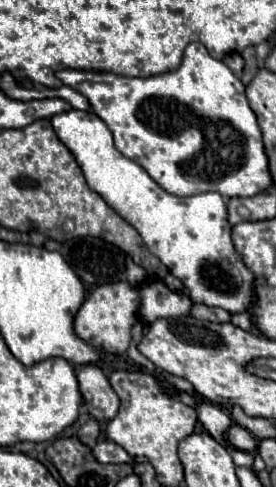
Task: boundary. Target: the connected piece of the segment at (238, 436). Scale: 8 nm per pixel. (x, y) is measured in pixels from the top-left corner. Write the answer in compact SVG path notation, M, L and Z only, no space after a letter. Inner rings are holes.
M236 423L228 429L228 443L230 443L232 447L236 447L236 449L240 449L240 451L248 451L248 453L254 453L256 447L258 447L258 443L256 443L256 439L252 437L252 433L250 433L248 429L236 425Z

